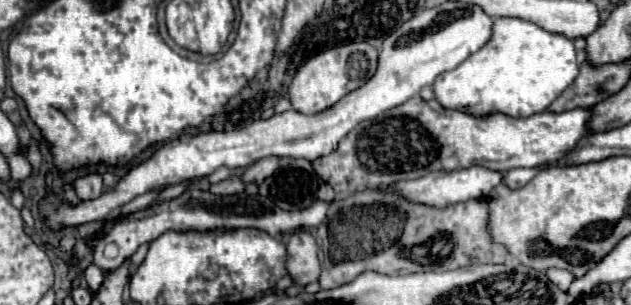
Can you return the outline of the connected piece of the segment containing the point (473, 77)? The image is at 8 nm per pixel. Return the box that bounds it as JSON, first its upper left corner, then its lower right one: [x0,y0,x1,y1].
[434,18,578,118]

